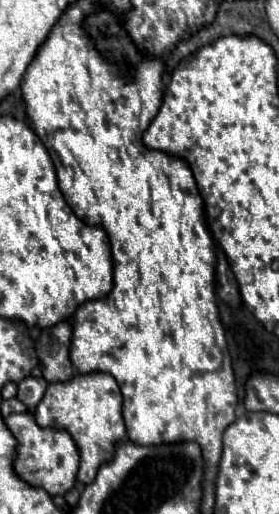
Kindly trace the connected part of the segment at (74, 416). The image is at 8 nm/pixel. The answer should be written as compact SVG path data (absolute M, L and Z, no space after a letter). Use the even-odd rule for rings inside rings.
M76 374L68 382L48 384L44 398L34 412L36 424L42 428L66 430L80 450L80 468L76 482L90 484L104 462L110 462L118 440L126 436L126 426L122 418L122 392L110 374ZM98 432L104 440L100 444L94 440ZM102 448L102 450L100 450Z

